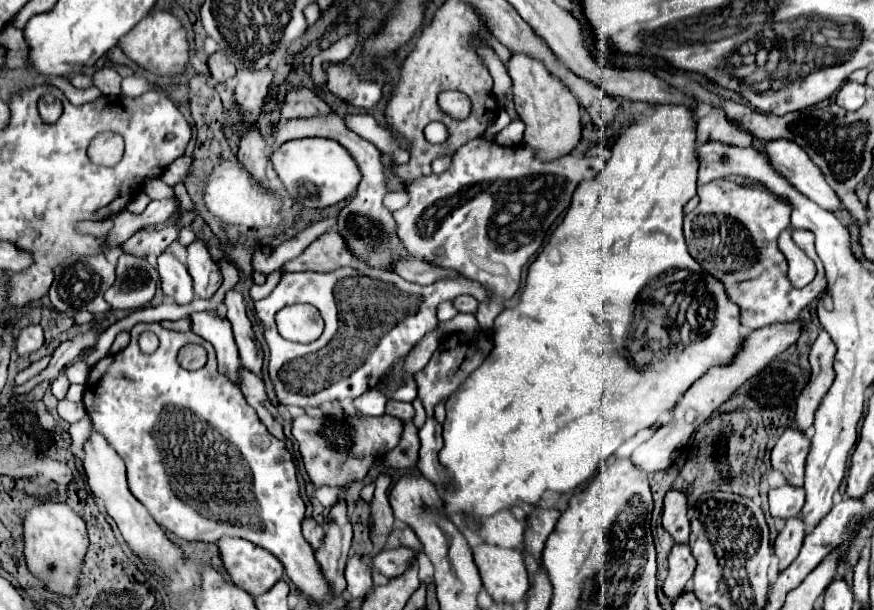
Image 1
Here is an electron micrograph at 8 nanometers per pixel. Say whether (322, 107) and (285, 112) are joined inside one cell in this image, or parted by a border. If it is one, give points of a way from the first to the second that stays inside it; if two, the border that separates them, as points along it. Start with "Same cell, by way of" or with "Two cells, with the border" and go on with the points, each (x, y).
Same cell, by way of (307, 101)

